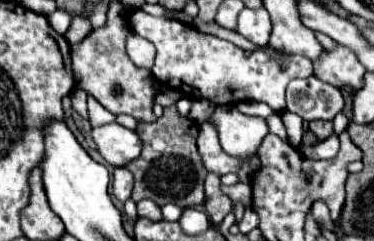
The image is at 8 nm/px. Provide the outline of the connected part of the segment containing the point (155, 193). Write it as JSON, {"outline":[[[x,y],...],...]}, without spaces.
{"outline":[[[165,107],[163,115],[153,123],[139,123],[135,129],[143,141],[143,151],[137,159],[127,163],[125,167],[133,173],[133,199],[151,199],[157,205],[175,203],[179,207],[193,207],[203,205],[203,181],[207,169],[201,163],[197,153],[197,131],[199,125],[193,119],[179,115],[177,107]]]}

